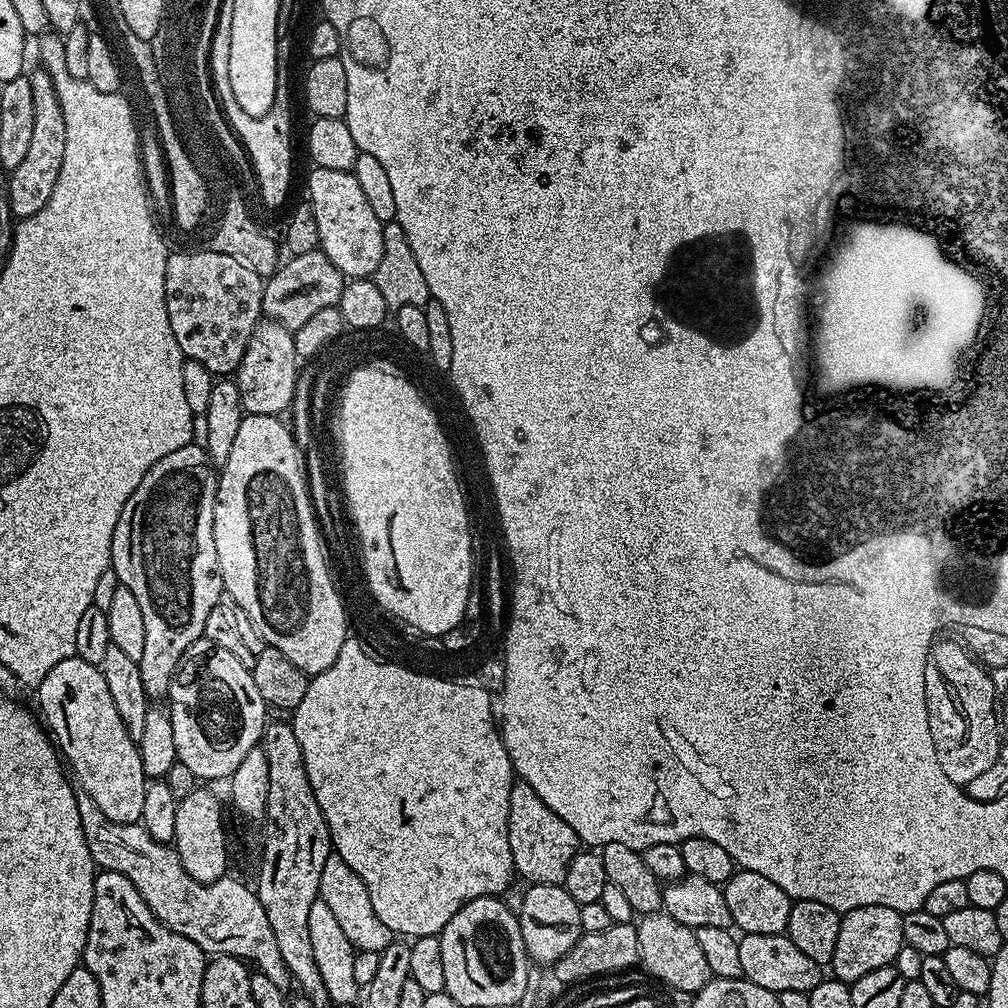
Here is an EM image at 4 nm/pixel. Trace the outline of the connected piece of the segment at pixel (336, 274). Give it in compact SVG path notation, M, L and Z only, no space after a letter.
M319 250L310 254L289 255L287 259L267 277L263 315L267 319L278 321L286 329L295 330L309 320L310 314L318 314L318 310L339 305L346 278L338 266L334 266L334 262L330 262L330 258L326 258L326 254Z

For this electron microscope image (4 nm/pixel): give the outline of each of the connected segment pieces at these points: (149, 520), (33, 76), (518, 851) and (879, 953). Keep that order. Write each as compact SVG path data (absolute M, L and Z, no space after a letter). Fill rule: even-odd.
M190 443L174 454L166 454L138 482L138 490L130 494L130 502L122 506L118 526L114 526L112 539L112 562L121 585L138 598L145 625L145 648L142 658L137 661L142 684L149 699L163 699L172 684L179 660L194 641L201 639L206 626L206 617L214 606L221 603L224 583L218 566L218 550L214 550L214 506L216 505L217 469L205 449ZM148 592L164 592L161 596L151 596Z
M33 68L33 72L27 73L27 78L30 92L34 94L34 134L30 134L26 158L11 169L9 176L12 177L8 180L8 208L16 215L17 221L38 214L38 210L46 206L54 190L54 182L58 182L58 170L62 170L62 154L66 154L66 118L62 118L62 106L56 97L54 82L43 68Z
M517 779L510 790L508 837L515 875L528 884L563 884L570 862L582 848L574 830L534 794L534 786L522 779Z
M862 906L845 912L840 917L838 943L834 946L834 958L830 965L831 975L852 985L863 975L891 965L904 945L902 913L898 910L890 910L890 906Z

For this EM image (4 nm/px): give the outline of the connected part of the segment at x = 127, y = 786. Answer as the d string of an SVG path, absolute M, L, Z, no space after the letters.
M76 655L66 658L42 678L38 692L39 715L54 737L75 783L98 802L98 810L106 818L119 824L140 823L149 781L143 774L137 741L130 738L99 667Z

